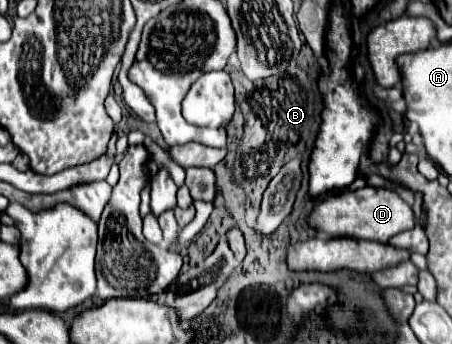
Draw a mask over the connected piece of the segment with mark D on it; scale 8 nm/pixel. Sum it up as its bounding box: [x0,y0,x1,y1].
[309,186,415,242]

